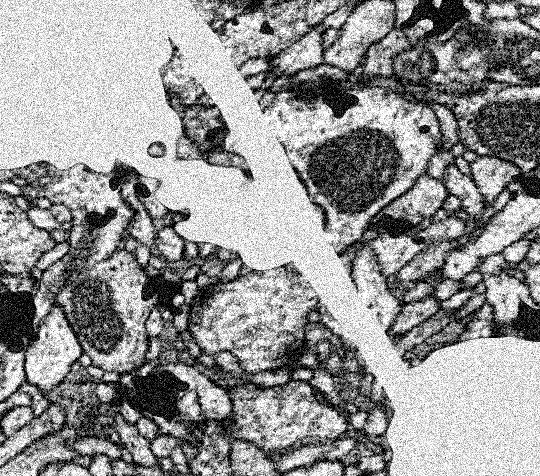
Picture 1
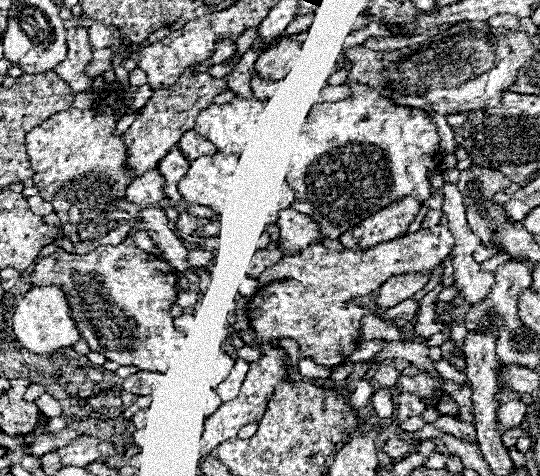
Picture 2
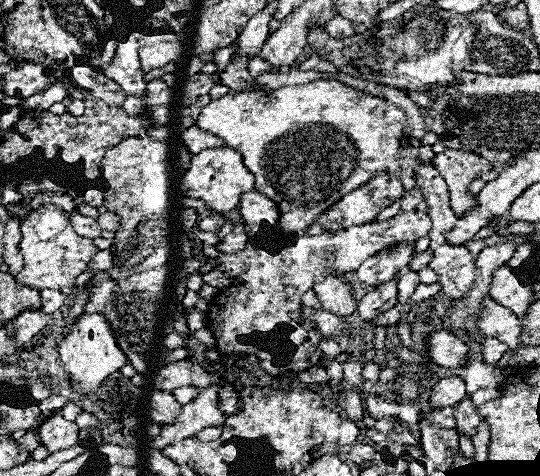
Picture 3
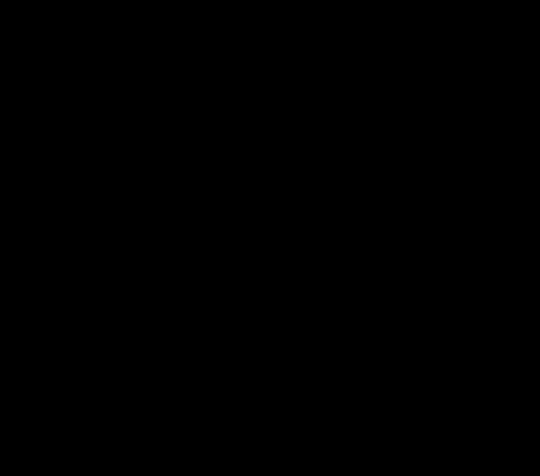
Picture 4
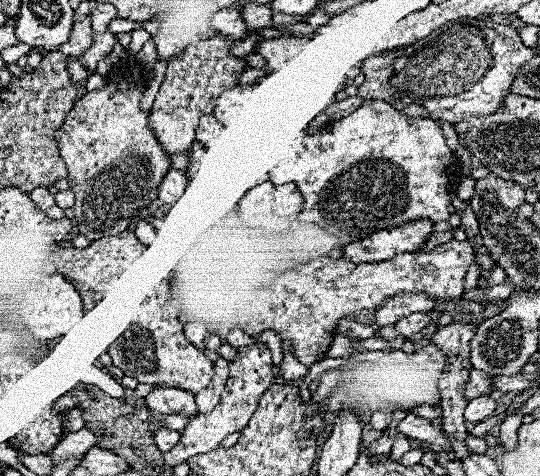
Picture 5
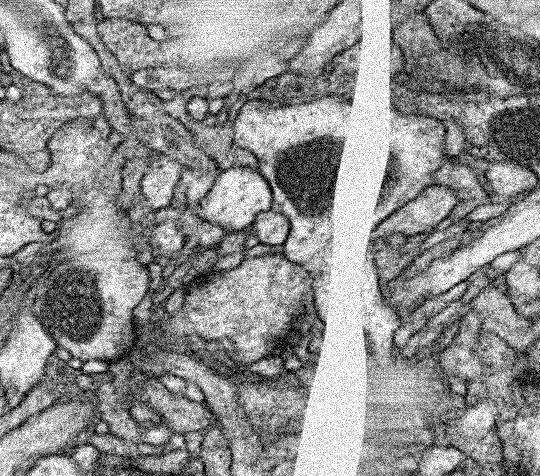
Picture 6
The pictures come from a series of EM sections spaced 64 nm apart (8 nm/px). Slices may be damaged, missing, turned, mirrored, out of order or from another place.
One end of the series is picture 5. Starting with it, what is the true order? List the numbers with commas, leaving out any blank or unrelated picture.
5, 2, 3, 1, 6

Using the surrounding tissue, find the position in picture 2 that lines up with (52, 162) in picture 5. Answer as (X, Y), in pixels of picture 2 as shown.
(21, 163)

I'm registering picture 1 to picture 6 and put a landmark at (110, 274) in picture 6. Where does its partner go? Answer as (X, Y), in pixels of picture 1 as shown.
(124, 285)

